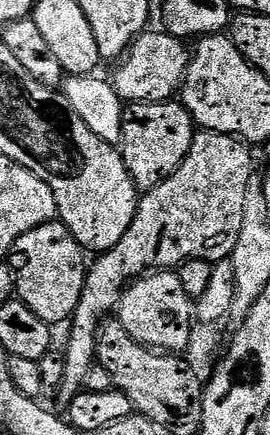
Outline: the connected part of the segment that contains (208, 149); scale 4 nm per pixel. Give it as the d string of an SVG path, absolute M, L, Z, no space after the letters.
M206 130L196 131L195 140L191 143L191 149L189 154L181 162L181 166L173 173L165 182L161 182L156 188L151 189L149 192L142 193L139 208L135 211L135 217L133 222L129 226L129 230L125 230L125 238L121 238L121 242L117 242L117 246L113 246L109 251L102 253L98 257L99 260L94 265L93 263L88 267L87 277L83 283L83 289L81 290L81 298L77 302L77 310L74 316L69 321L69 327L71 327L71 333L67 336L67 352L62 353L63 365L65 366L65 378L61 382L61 386L57 389L57 396L63 399L63 402L70 402L77 393L84 391L85 385L83 384L87 380L87 375L91 372L91 367L94 369L97 364L97 357L95 355L95 345L97 343L97 337L101 325L104 323L105 317L108 314L114 313L118 309L123 293L127 291L129 285L138 280L140 276L150 273L152 270L175 270L179 265L183 264L187 260L209 260L212 262L218 262L218 260L226 261L231 255L231 251L237 246L237 238L241 234L241 222L243 221L243 215L247 209L247 202L249 199L249 193L247 193L247 187L251 184L251 152L252 149L248 147L244 141L240 140L237 136L226 136L220 132L208 132Z

